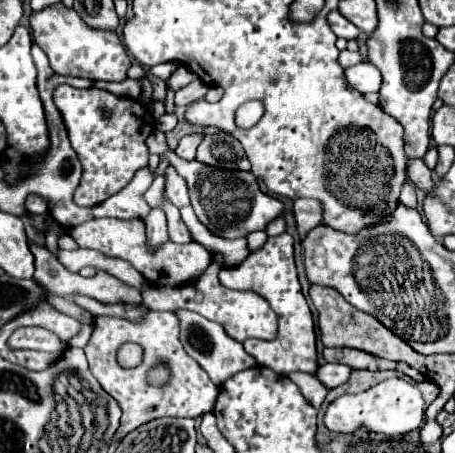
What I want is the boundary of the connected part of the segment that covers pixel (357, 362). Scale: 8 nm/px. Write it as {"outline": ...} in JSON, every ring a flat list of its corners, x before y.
{"outline":[[324,348,324,358,326,358,326,362,340,362,354,370,364,370,364,368,368,368,368,370,398,370,398,372,414,378,416,382,426,380,418,370,410,368,404,362,384,360,384,358,372,356,372,354,356,350,356,348]]}

